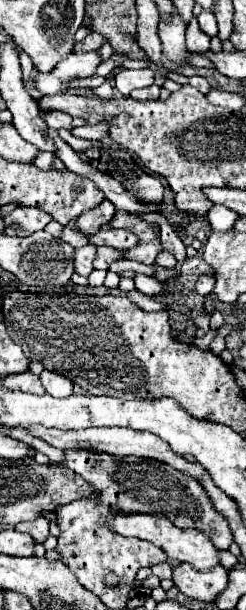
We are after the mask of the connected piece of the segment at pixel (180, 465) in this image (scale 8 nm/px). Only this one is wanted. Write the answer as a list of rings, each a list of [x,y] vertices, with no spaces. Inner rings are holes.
[[[32,427],[28,429],[32,435],[40,437],[42,441],[50,443],[56,449],[76,449],[76,447],[84,447],[90,451],[104,451],[110,455],[136,455],[136,457],[148,457],[148,459],[156,459],[162,463],[168,463],[172,467],[176,467],[178,471],[194,477],[196,481],[202,481],[202,477],[206,475],[206,469],[202,469],[198,463],[188,463],[184,457],[176,455],[170,445],[162,439],[158,439],[156,435],[150,433],[140,433],[134,429],[122,429],[122,427],[100,427],[100,429],[80,429],[80,431],[62,431],[62,429],[44,429],[44,427]]]

